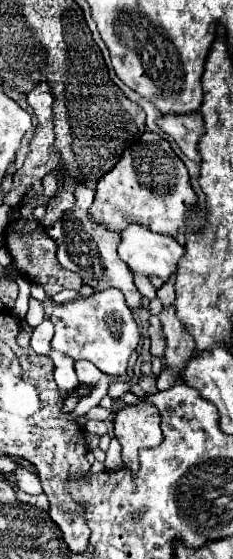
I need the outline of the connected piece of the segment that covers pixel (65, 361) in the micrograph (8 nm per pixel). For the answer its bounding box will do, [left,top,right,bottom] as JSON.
[49,351,79,393]

